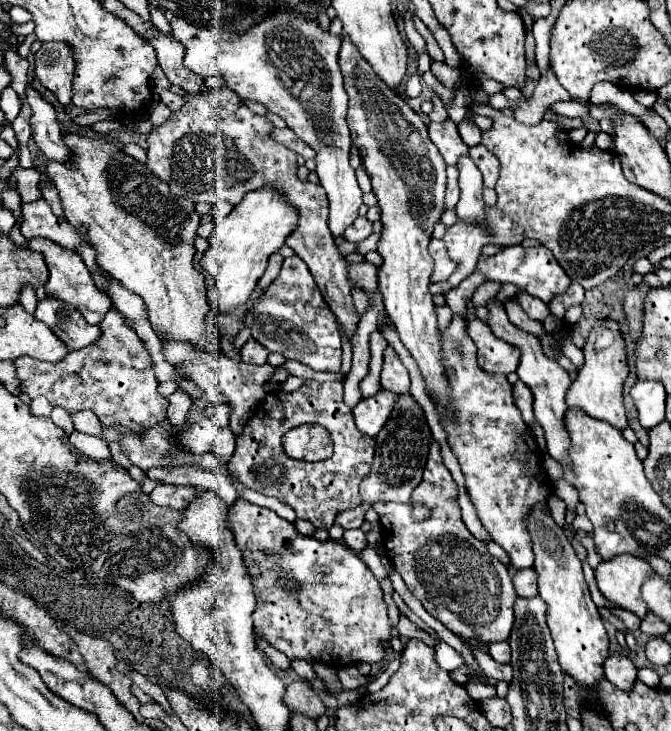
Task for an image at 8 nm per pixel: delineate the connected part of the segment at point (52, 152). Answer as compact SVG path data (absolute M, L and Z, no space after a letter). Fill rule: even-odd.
M27 85L27 103L33 111L29 123L33 131L33 141L43 151L47 159L53 161L65 161L69 157L67 147L63 147L61 141L61 129L57 123L55 107L43 99L39 91L35 91L31 85Z

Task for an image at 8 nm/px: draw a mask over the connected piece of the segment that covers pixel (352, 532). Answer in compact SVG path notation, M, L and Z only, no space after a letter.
M349 529L349 531L345 531L343 533L343 541L353 551L361 551L361 549L367 547L367 539L365 539L365 533L361 529Z

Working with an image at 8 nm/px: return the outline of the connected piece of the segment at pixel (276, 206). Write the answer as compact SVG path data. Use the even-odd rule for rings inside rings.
M251 191L243 197L243 201L229 213L227 219L217 223L213 235L209 237L209 249L201 257L201 267L209 271L215 277L217 283L217 293L215 293L215 303L219 305L219 311L223 313L233 313L237 307L245 305L255 291L257 279L265 273L267 269L267 259L271 253L277 253L281 245L285 243L285 237L295 229L297 223L297 211L293 207L287 207L283 199L275 195L275 191Z

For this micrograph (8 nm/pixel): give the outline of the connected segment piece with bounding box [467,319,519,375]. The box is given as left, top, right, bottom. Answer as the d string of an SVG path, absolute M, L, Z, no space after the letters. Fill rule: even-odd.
M473 319L467 329L471 329L471 339L479 349L477 361L485 373L509 375L515 371L515 367L519 365L519 353L515 351L515 347L497 339L489 331L489 325L479 319Z

